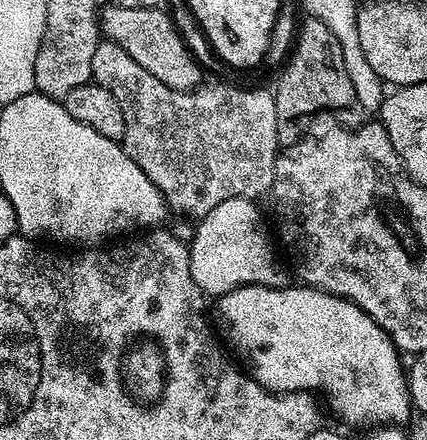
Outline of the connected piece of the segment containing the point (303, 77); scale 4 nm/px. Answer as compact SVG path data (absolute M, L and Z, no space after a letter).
M307 16L304 19L303 27L295 38L295 51L288 56L287 67L279 74L279 83L273 86L277 120L280 124L287 124L298 118L307 118L310 114L336 114L340 127L363 125L365 111L359 105L353 86L349 84L337 38L319 18Z

